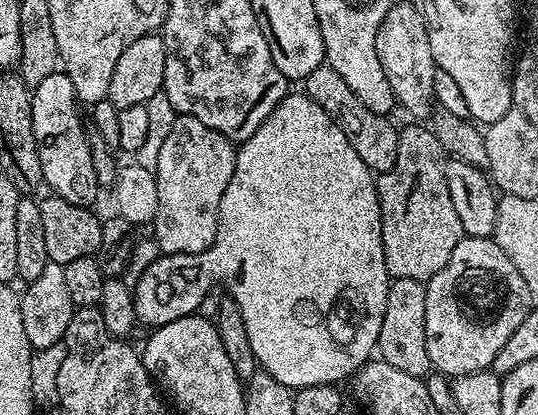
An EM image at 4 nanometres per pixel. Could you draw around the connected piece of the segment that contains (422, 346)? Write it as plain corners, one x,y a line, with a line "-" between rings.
416,279
391,280
388,303
384,307
384,323
380,323
377,356
408,375
425,378
432,366
426,342
426,287

